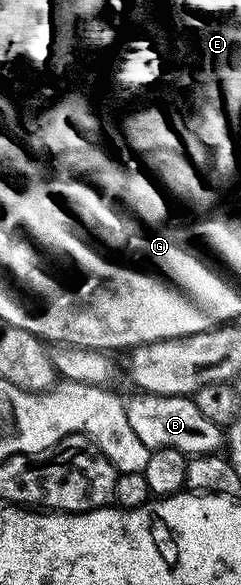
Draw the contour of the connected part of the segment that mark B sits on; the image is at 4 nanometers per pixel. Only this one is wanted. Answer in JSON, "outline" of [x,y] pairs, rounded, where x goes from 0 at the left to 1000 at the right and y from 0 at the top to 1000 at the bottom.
{"outline":[[[589,670],[556,677],[564,680],[531,679],[519,687],[535,725],[552,738],[568,738],[585,759],[602,759],[627,771],[668,766],[734,766],[734,773],[805,779],[888,776],[929,761],[929,737],[842,709],[834,697],[817,697],[805,679],[651,677]]]}

